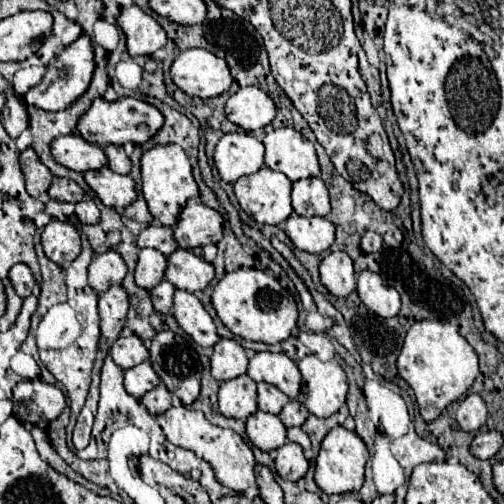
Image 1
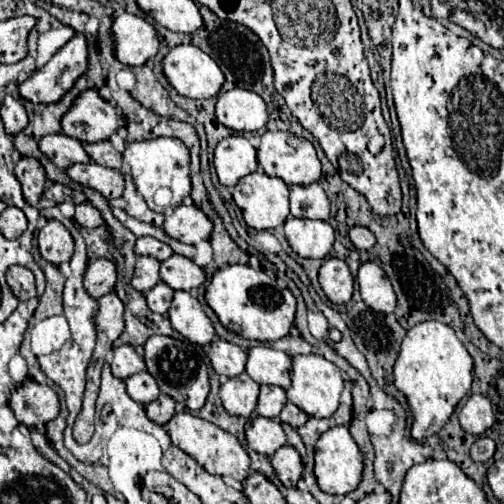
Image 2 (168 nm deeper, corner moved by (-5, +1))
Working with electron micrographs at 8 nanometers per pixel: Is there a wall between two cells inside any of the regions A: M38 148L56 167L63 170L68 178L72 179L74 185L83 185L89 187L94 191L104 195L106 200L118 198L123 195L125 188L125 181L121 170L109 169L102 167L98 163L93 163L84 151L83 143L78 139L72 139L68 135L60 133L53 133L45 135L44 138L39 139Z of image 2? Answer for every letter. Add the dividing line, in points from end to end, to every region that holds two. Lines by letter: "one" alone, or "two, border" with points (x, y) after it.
A: two, border (91, 160), (88, 162), (77, 162), (62, 169)

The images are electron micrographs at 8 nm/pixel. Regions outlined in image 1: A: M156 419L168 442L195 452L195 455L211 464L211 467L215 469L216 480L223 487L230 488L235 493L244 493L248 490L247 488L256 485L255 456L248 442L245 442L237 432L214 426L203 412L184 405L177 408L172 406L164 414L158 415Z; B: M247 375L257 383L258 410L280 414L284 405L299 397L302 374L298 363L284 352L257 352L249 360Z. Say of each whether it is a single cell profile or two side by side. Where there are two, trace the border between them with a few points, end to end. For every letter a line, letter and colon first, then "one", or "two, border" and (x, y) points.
A: one
B: two, border (257, 383), (259, 381), (272, 383), (290, 399)

